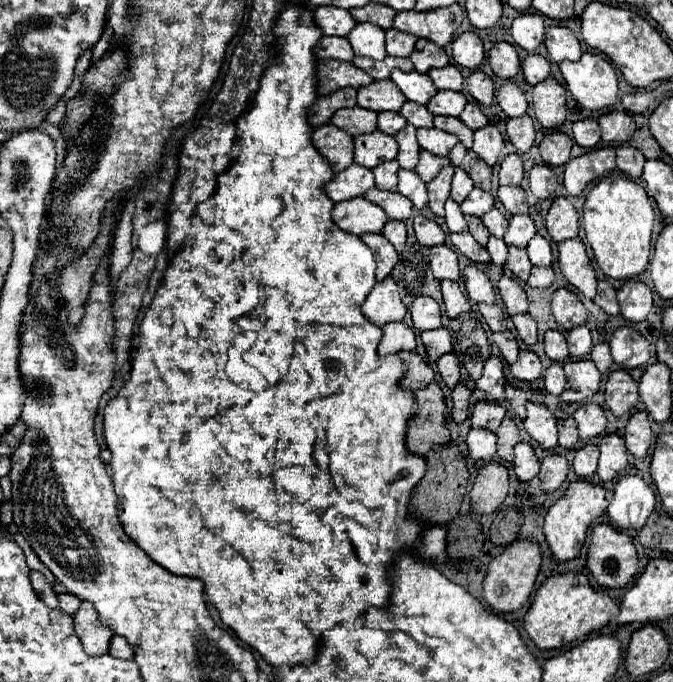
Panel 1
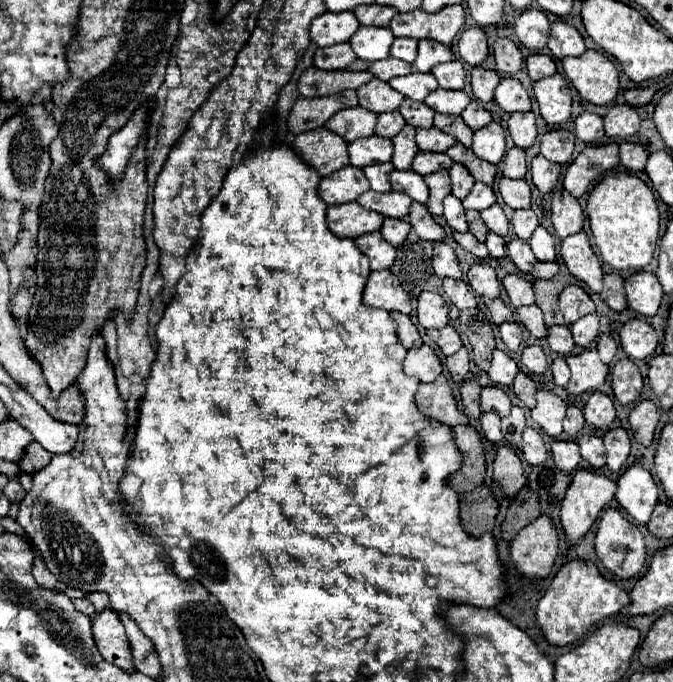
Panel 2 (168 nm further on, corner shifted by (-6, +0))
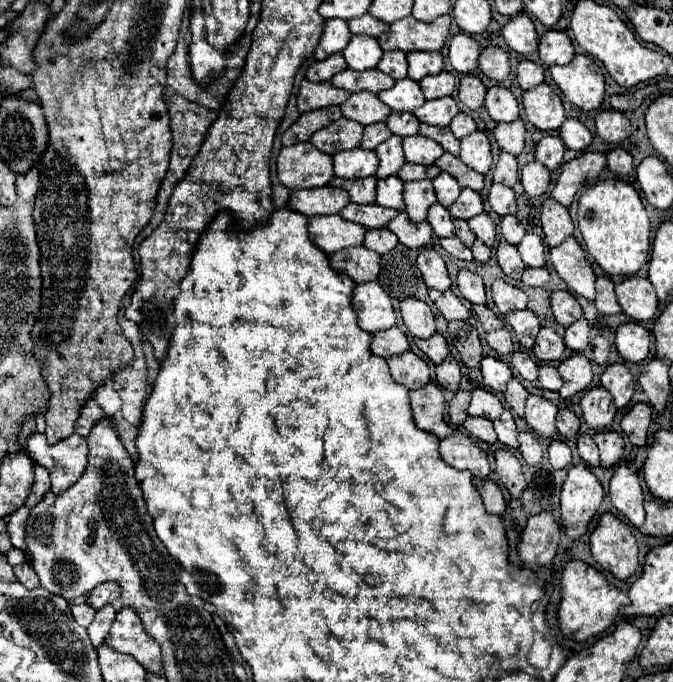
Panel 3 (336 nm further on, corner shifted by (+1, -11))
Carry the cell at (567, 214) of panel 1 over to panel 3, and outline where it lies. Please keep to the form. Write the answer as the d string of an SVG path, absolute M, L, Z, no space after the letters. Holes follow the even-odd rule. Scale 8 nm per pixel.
M548 197L544 201L540 223L542 223L542 229L544 229L546 243L550 247L560 245L564 239L568 239L574 233L574 223L570 219L568 209L564 205L556 203L552 197Z

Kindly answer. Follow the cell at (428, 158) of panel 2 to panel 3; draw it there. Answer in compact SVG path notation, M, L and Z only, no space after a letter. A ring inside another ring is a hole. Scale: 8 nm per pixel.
M404 163L402 169L398 171L398 177L408 183L408 181L418 181L418 179L434 179L440 173L436 165L414 165L414 163Z

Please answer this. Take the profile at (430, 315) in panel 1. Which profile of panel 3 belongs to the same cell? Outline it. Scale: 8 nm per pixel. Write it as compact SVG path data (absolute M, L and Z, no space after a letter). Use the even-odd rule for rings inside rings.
M404 299L400 303L400 311L402 311L402 319L408 327L408 331L414 337L420 339L428 339L436 333L436 319L434 319L434 311L418 299Z

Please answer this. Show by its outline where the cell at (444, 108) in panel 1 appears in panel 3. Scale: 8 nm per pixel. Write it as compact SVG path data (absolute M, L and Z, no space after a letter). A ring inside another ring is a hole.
M440 97L440 99L434 99L434 101L426 101L422 107L414 109L412 113L418 117L420 123L446 127L446 125L450 125L450 121L454 119L454 115L458 111L460 109L458 109L458 105L452 97Z

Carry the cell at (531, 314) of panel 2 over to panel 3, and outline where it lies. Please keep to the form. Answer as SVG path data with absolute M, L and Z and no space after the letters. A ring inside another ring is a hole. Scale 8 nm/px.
M524 309L524 311L510 311L506 315L506 321L512 327L518 343L524 345L526 349L532 349L534 341L536 341L536 335L540 331L538 317L530 309Z

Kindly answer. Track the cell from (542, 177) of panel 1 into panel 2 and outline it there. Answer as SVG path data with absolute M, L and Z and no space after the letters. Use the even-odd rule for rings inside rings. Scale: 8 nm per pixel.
M537 154L531 162L531 174L533 174L533 184L537 186L539 192L553 192L561 176L561 166Z

